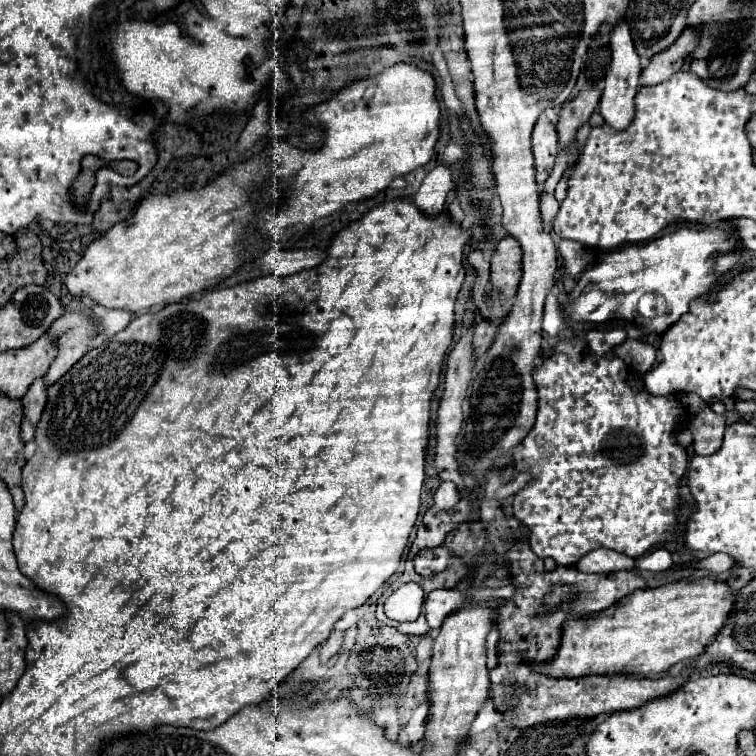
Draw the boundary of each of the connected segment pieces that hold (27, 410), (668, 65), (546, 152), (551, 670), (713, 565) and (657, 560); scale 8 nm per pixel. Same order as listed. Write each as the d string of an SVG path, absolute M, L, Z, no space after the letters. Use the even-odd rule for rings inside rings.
M36 380L22 398L24 418L22 418L22 426L20 426L20 438L26 444L34 438L34 426L38 424L38 418L42 416L42 410L46 404L44 400L46 400L46 386L42 380Z
M686 28L682 36L664 52L656 54L650 60L650 66L642 72L642 84L658 84L662 80L668 80L674 72L682 68L686 58L696 50L698 38L694 34L696 30Z
M542 114L534 126L532 152L534 152L534 160L536 160L536 182L542 186L546 182L546 178L550 176L554 160L560 152L556 126L546 118L546 114Z
M710 576L672 582L654 590L636 590L592 618L566 620L556 658L552 662L532 664L532 668L556 678L616 672L648 676L650 672L666 672L674 664L692 660L704 652L712 636L716 638L726 626L734 602L734 590L724 580Z
M712 554L706 560L702 560L702 568L706 568L712 574L724 574L730 568L734 568L738 562L730 554Z
M656 548L650 556L642 556L636 560L638 570L652 570L652 572L664 572L668 570L668 550Z

